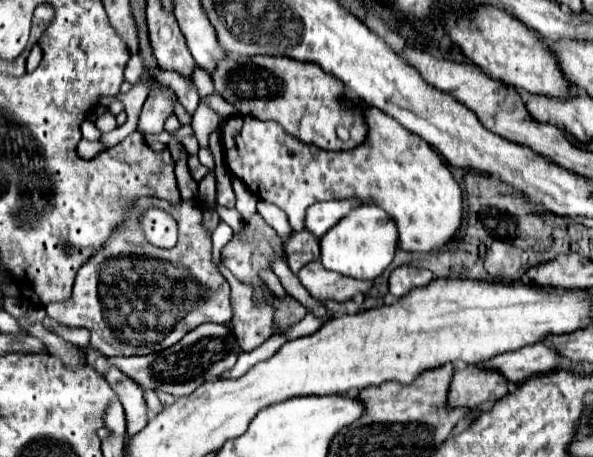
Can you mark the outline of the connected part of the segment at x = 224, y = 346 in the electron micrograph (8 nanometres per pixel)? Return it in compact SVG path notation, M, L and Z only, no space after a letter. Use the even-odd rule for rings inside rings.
M202 324L202 328L194 328L194 332L188 332L176 346L166 348L158 354L148 356L130 356L130 358L108 358L114 366L118 366L122 372L126 372L134 382L138 382L142 388L162 388L164 392L180 398L194 392L200 384L220 378L222 372L230 370L238 356L242 354L242 348L238 346L234 334L228 330L228 326L222 324Z

